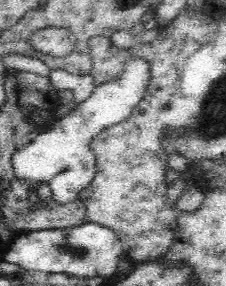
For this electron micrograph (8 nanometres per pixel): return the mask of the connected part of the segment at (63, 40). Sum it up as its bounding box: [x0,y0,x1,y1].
[30,27,76,58]

